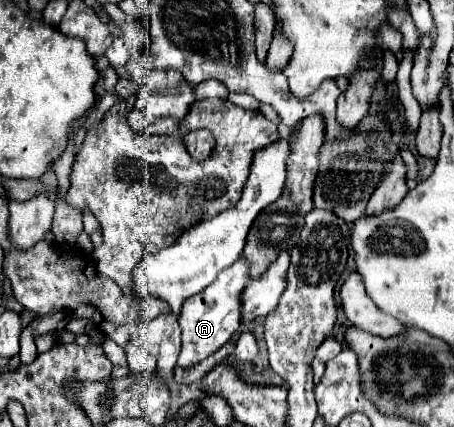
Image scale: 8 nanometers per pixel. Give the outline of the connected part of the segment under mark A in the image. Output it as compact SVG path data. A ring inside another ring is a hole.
M239 257L231 267L227 267L225 271L221 271L215 279L215 283L211 283L211 287L207 287L205 291L201 291L199 295L193 295L191 299L187 299L187 303L183 305L181 317L179 317L179 325L183 329L183 349L181 355L177 359L177 367L181 369L189 369L197 363L201 363L203 359L215 355L239 329L239 319L241 319L241 303L239 303L239 295L243 291L243 287L247 285L247 281L251 281L249 277L249 263L245 257Z

